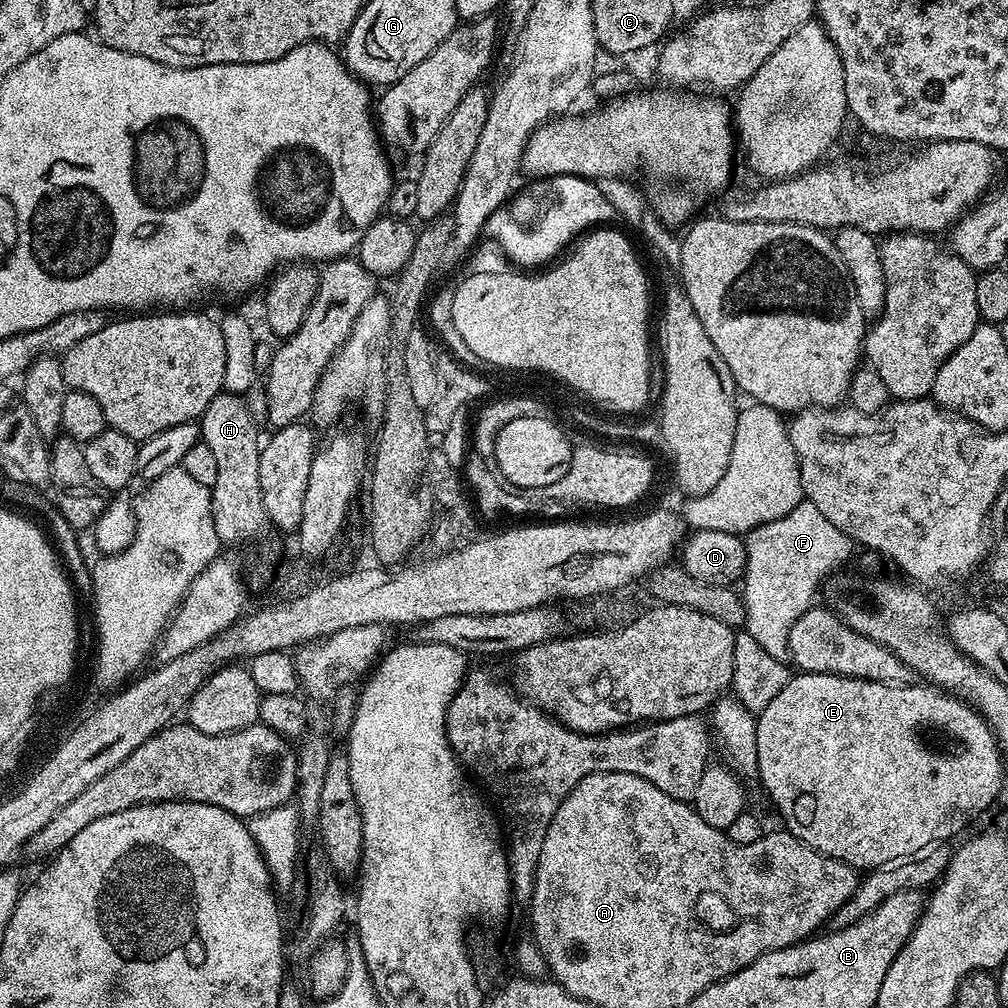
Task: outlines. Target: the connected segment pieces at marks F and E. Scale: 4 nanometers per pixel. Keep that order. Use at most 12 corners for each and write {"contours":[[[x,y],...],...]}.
{"contours":[[[805,498],[747,533],[744,628],[791,661],[794,622],[854,542]],[[800,672],[756,716],[787,831],[857,870],[951,841],[1004,756],[932,686]]]}

